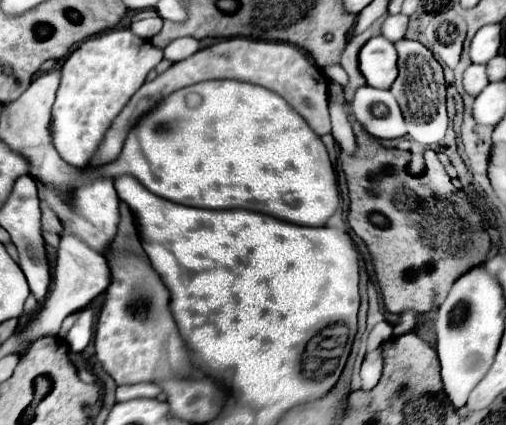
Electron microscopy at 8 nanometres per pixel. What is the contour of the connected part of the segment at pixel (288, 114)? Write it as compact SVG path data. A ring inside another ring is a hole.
M221 79L221 81L201 81L195 83L191 87L183 87L167 97L163 97L159 101L159 105L155 109L151 109L127 135L125 147L119 155L119 159L115 159L113 163L97 169L93 175L107 175L107 177L119 177L129 173L131 177L135 177L141 185L145 185L151 193L173 201L173 203L181 203L181 205L189 205L189 207L203 207L203 209L249 209L249 211L257 211L257 213L265 213L289 223L297 223L297 225L307 225L307 227L321 227L327 223L327 219L335 213L339 199L337 199L337 185L335 185L335 175L333 175L333 167L327 155L327 149L323 145L323 141L311 131L311 127L305 123L305 119L287 105L287 101L283 97L279 97L277 93L261 87L261 85L253 85L253 83L243 83L243 81L233 81L233 79Z

